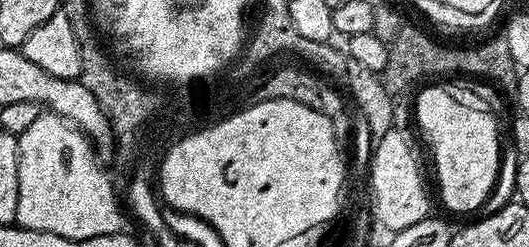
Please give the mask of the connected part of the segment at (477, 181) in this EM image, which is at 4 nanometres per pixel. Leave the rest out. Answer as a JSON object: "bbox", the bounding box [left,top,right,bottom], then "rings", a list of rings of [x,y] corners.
{"bbox":[415,83,501,213],"rings":[[[439,83],[428,84],[428,89],[418,90],[419,98],[415,101],[415,117],[419,120],[419,129],[427,136],[427,141],[431,144],[431,153],[435,156],[435,173],[439,176],[439,193],[443,196],[443,201],[455,213],[471,213],[474,209],[479,209],[483,205],[483,200],[491,193],[491,188],[495,185],[495,176],[499,173],[499,135],[501,135],[501,125],[491,125],[483,113],[471,113],[471,109],[463,109],[463,105],[455,105],[447,93],[439,93]]]}

